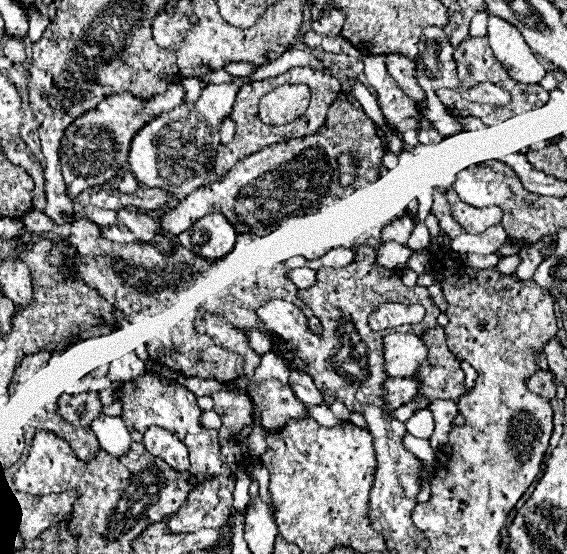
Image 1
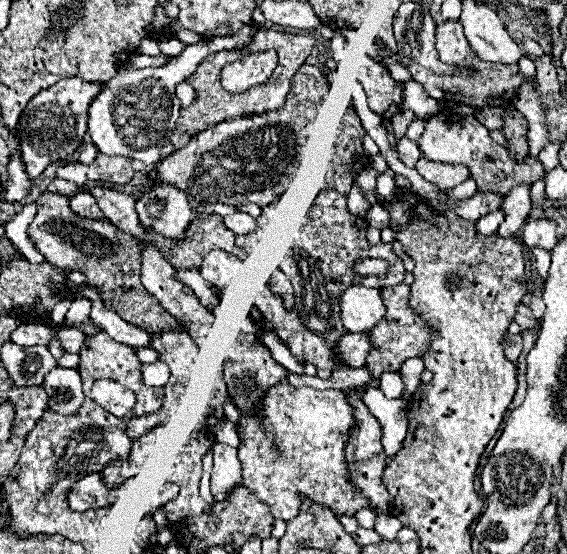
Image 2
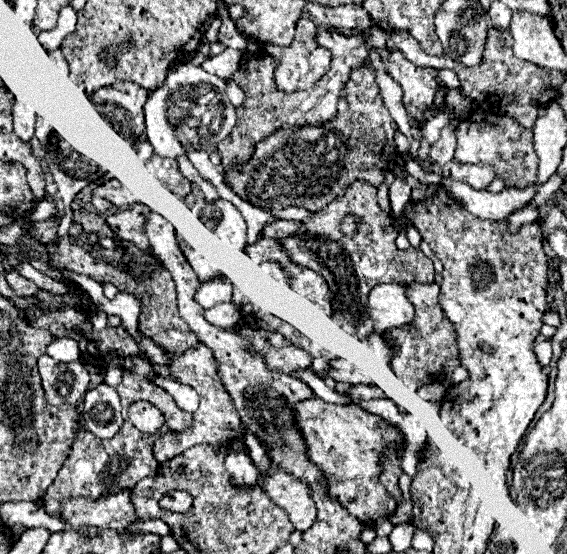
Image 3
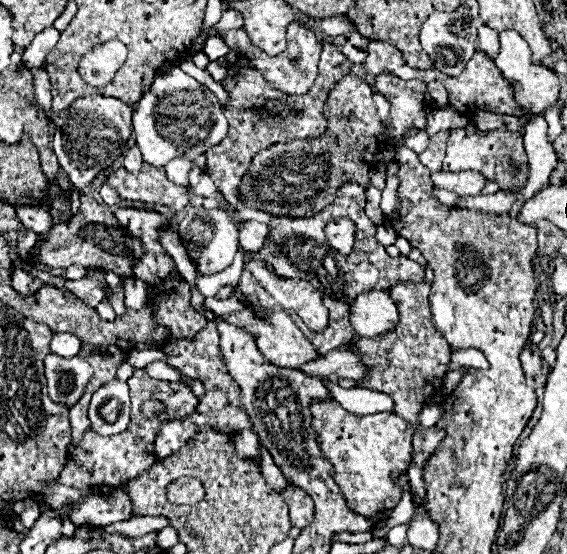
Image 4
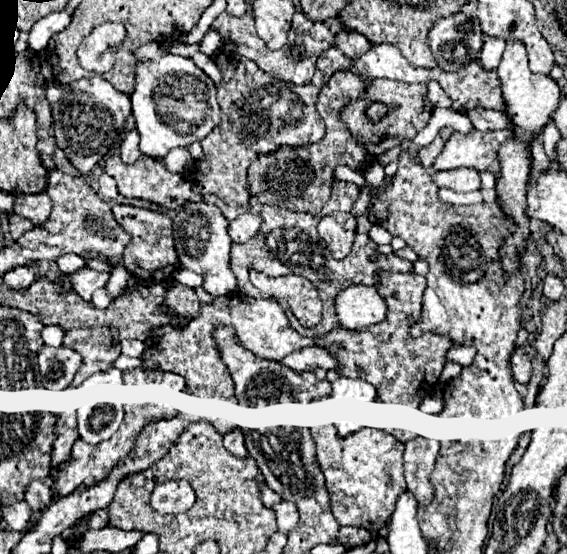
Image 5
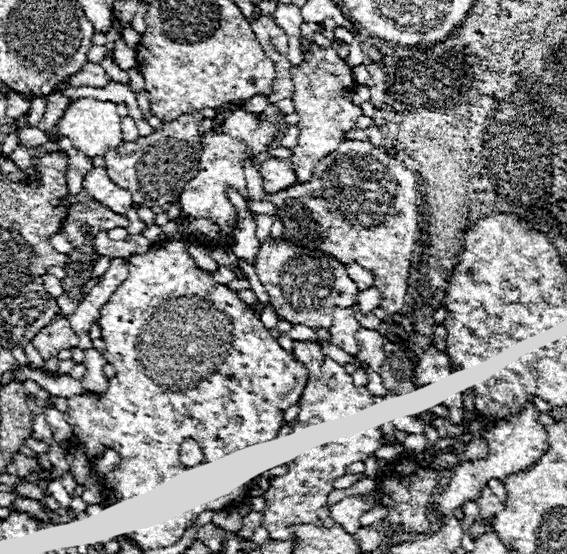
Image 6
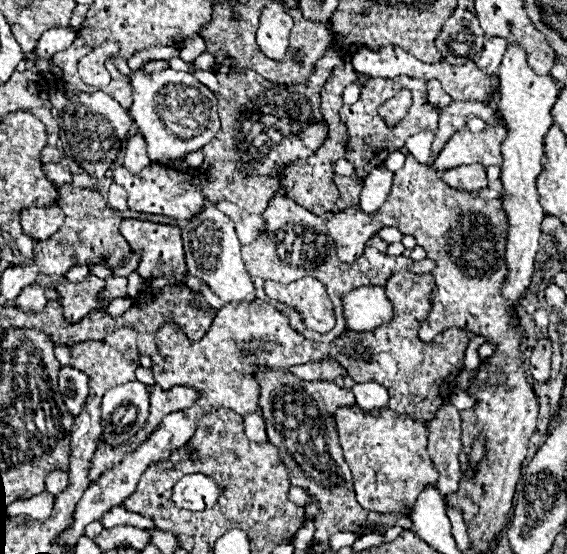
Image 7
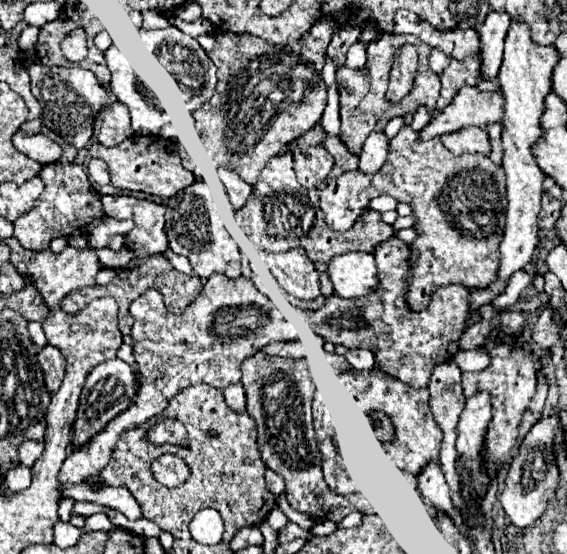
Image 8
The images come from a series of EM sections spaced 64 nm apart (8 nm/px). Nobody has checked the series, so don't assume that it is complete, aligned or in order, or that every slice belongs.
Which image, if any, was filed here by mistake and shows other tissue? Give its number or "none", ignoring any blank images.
6

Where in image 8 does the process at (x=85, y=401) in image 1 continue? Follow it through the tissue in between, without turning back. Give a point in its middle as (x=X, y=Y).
(x=53, y=362)

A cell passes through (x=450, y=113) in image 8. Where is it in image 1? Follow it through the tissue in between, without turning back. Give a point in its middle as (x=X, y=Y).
(x=527, y=217)

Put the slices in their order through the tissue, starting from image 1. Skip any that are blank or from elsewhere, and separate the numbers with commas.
1, 2, 3, 4, 5, 7, 8

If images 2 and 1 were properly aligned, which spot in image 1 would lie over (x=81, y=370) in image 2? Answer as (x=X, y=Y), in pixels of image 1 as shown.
(x=129, y=420)

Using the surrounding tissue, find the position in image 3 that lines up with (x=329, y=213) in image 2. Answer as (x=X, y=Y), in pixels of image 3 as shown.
(x=363, y=210)

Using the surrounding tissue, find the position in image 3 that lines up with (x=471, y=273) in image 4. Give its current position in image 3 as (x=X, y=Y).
(x=477, y=267)

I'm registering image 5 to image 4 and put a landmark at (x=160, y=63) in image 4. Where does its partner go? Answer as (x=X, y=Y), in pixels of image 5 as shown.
(x=163, y=48)

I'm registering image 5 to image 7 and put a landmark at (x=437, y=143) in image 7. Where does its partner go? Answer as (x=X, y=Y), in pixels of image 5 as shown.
(x=430, y=147)

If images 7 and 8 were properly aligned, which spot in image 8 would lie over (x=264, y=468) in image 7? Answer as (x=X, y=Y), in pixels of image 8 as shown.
(x=241, y=445)

